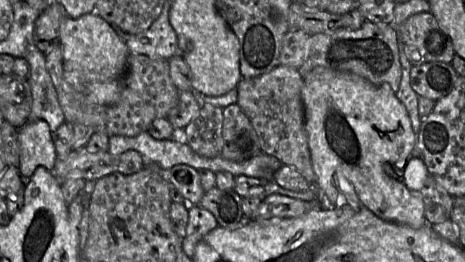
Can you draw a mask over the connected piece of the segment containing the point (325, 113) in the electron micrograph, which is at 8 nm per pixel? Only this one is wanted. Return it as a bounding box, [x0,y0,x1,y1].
[301,68,428,229]

